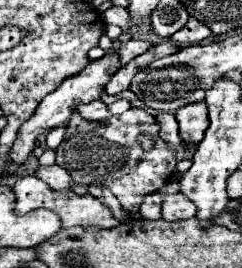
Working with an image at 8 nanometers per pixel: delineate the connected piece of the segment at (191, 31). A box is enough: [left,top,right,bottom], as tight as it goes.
[171,18,211,44]

